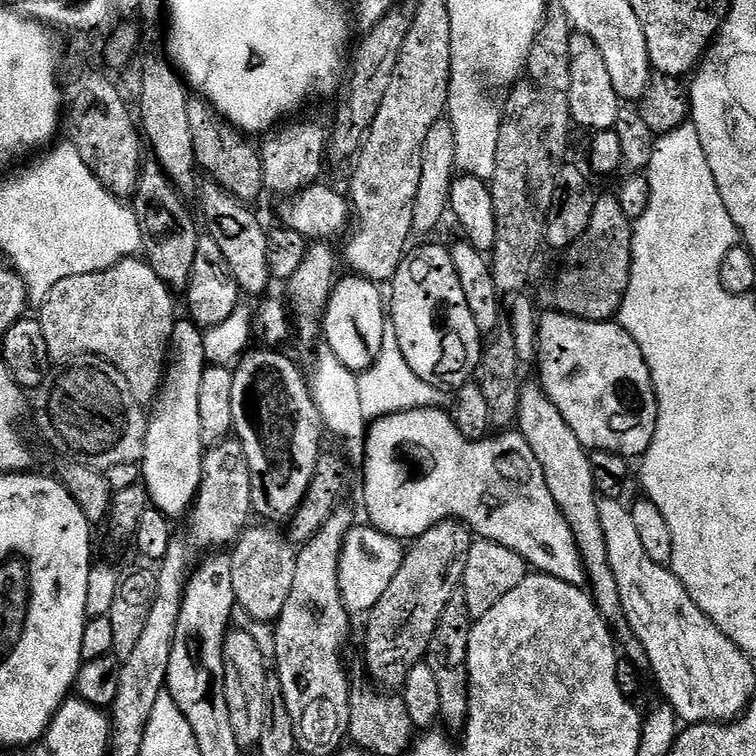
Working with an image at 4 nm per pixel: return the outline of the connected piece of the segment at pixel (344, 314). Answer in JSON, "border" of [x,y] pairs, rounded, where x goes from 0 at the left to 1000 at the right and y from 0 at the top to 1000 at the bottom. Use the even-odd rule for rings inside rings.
{"border":[[[460,362],[460,366],[446,369],[434,396],[434,407],[429,411],[426,444],[437,463],[451,476],[452,484],[475,495],[485,491],[511,458],[511,392],[503,388],[504,377],[481,365]]]}

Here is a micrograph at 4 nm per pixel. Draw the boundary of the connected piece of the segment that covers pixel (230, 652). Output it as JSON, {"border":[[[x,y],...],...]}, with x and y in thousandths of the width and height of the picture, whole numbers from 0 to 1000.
{"border":[[[312,831],[306,832],[300,841],[296,843],[296,852],[295,852],[295,892],[292,894],[292,909],[296,911],[296,927],[300,931],[300,944],[304,948],[304,960],[308,962],[310,974],[315,980],[315,987],[319,992],[328,992],[328,989],[337,991],[340,984],[348,975],[351,975],[354,959],[354,894],[357,899],[357,892],[352,889],[352,876],[349,873],[349,865],[339,849],[337,844],[328,836],[323,833],[312,833]]]}

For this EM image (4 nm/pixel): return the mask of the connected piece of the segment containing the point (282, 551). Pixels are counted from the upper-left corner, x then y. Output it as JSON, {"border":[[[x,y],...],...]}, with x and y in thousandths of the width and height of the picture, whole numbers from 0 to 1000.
{"border":[[[329,696],[317,705],[316,714],[304,730],[307,769],[312,804],[316,808],[323,808],[333,820],[364,823],[370,819],[373,802],[378,802],[384,775],[389,775],[393,726],[360,700],[364,697],[349,697],[354,698]]]}

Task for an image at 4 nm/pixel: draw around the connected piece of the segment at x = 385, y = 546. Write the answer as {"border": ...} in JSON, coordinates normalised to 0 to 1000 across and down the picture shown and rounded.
{"border":[[[467,696],[460,704],[455,726],[450,734],[450,784],[462,811],[485,812],[493,802],[511,786],[511,775],[521,770],[521,759],[526,759],[526,749],[534,742],[536,721],[519,709],[501,704],[491,696]]]}

